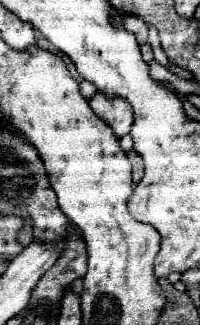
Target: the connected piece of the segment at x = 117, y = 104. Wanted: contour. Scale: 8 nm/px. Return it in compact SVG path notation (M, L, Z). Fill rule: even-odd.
M97 91L89 99L89 107L95 111L95 115L105 121L117 137L123 137L129 133L133 123L133 111L123 99L107 99L101 91Z

